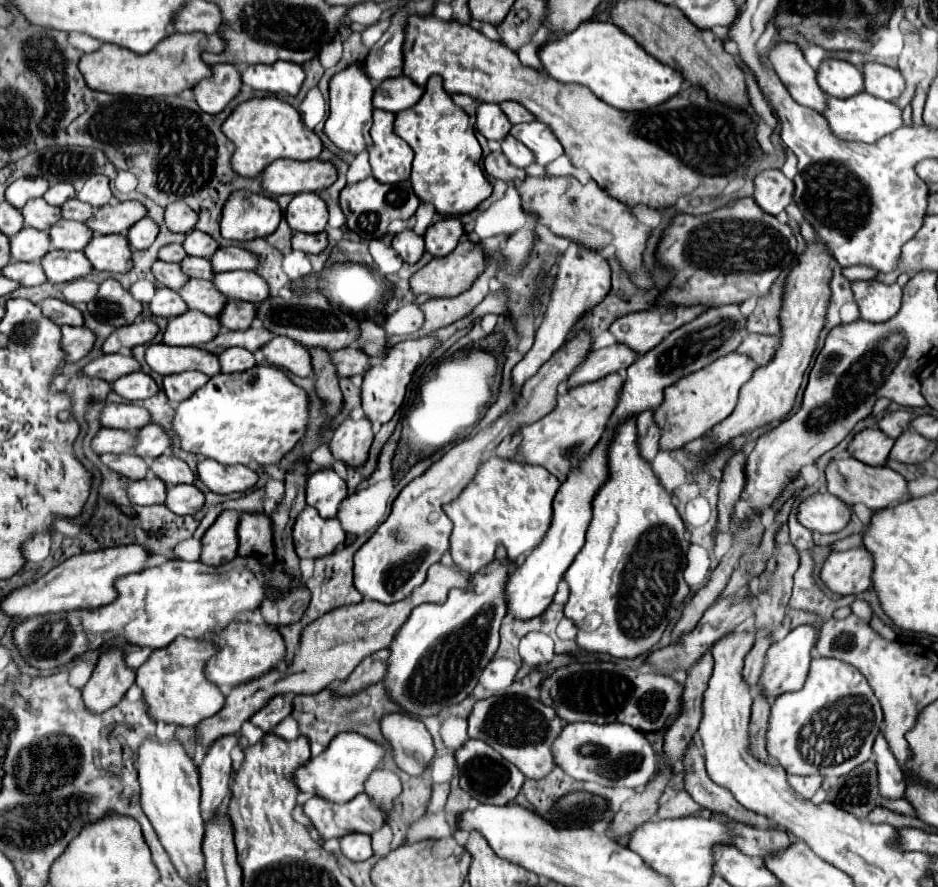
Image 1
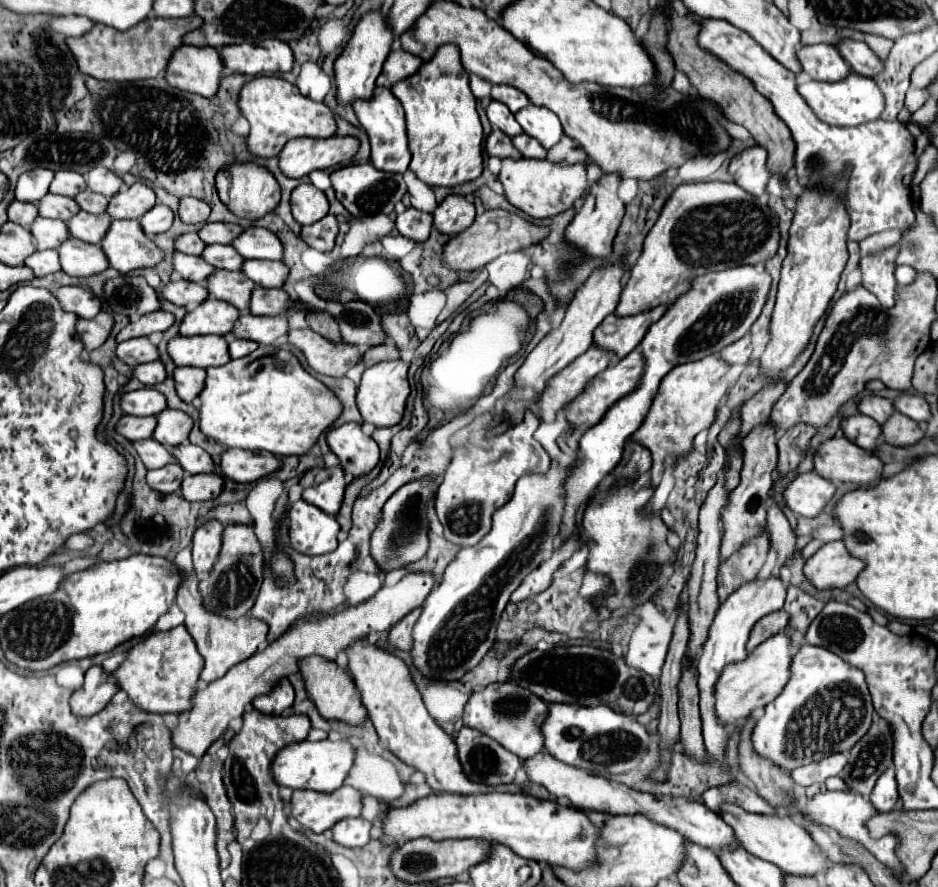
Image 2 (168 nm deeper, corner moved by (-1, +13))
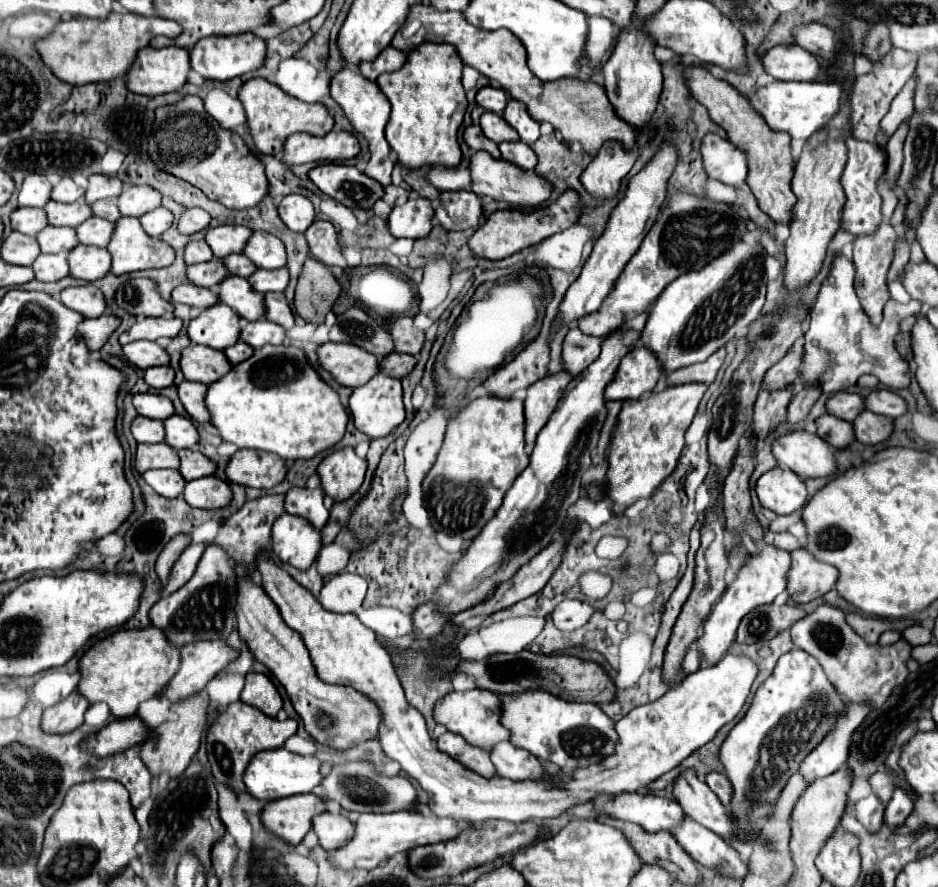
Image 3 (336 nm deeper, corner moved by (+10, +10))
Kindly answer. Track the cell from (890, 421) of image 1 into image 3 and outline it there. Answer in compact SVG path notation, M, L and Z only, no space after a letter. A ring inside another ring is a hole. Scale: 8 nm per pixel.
M837 392L825 400L827 414L833 414L841 420L853 422L859 412L865 410L863 398L859 394L849 394L849 392Z

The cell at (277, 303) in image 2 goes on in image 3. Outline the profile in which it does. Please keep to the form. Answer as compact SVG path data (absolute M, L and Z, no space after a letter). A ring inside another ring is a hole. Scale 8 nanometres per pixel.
M283 292L265 294L265 306L267 306L267 320L277 322L277 324L281 324L285 328L293 328L295 326L293 312L291 312Z

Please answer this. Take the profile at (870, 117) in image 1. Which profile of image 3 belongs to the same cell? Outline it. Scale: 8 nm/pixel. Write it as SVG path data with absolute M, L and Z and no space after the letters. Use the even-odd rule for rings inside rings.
M771 82L767 86L757 88L753 96L749 96L751 106L765 118L771 130L787 132L791 138L807 140L813 132L821 130L831 116L839 110L843 90L837 82Z

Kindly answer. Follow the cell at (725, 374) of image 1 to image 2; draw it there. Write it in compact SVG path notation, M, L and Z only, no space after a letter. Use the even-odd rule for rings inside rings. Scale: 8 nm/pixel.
M708 355L706 359L684 363L682 367L674 367L660 383L658 395L638 431L632 435L634 441L646 445L652 453L652 479L650 483L656 487L662 477L662 463L666 455L686 455L692 449L692 439L702 429L708 429L714 423L714 415L718 403L728 393L728 385L724 383L724 375L728 373L730 363L720 359L720 355Z

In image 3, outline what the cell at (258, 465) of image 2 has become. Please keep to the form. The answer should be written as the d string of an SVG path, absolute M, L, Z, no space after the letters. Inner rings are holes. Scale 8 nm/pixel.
M239 450L225 472L235 484L249 488L273 488L283 482L287 462L275 454L263 454L261 450Z

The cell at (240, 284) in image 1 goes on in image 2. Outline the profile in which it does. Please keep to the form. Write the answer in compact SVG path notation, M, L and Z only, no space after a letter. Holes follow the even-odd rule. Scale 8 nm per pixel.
M244 261L242 273L258 287L282 287L288 269L282 267L282 261Z

